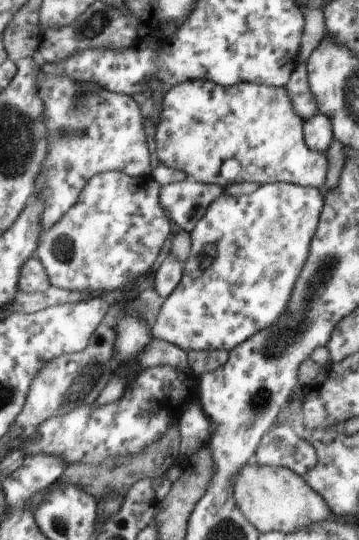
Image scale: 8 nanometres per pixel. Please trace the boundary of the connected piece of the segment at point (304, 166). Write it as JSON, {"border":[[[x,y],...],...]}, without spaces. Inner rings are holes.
{"border":[[[194,80],[188,81],[188,83],[173,85],[172,88],[170,88],[170,91],[166,93],[163,101],[164,103],[162,103],[161,110],[159,111],[159,120],[157,121],[155,135],[158,155],[157,159],[159,160],[159,163],[174,168],[175,170],[186,172],[188,179],[194,179],[197,182],[205,184],[216,184],[223,187],[227,187],[232,183],[248,181],[250,183],[254,182],[259,184],[286,182],[301,186],[312,186],[321,190],[324,189],[326,172],[328,171],[328,159],[326,158],[326,154],[315,152],[306,145],[305,137],[303,135],[303,121],[294,111],[291,97],[286,89],[250,82],[240,82],[233,86],[224,87],[206,80]]]}

